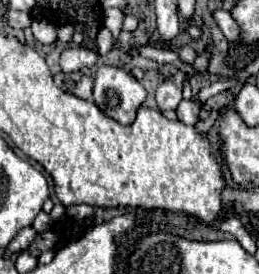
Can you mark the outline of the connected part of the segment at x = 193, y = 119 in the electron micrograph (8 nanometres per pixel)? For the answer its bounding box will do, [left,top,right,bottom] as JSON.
[177,100,201,124]

